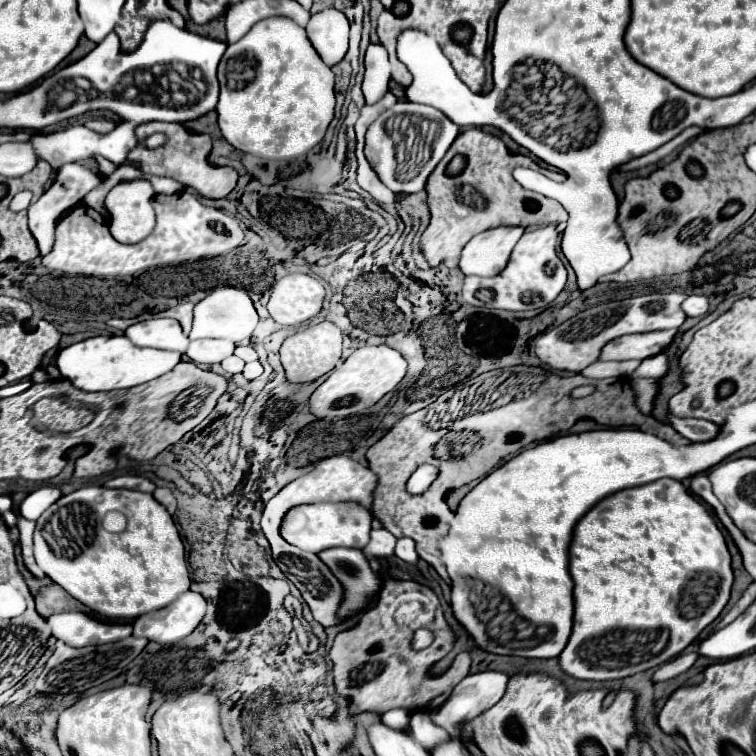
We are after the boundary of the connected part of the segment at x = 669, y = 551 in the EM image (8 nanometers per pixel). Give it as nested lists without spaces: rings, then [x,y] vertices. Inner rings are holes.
[[[660,478],[656,482],[644,484],[644,486],[634,486],[620,490],[606,500],[600,500],[592,510],[588,510],[580,522],[574,528],[574,538],[570,544],[570,576],[574,580],[574,628],[572,636],[568,640],[568,646],[560,654],[560,666],[566,674],[580,678],[580,680],[616,680],[616,678],[626,678],[656,666],[662,666],[676,658],[688,644],[692,644],[700,632],[718,618],[722,608],[726,606],[730,598],[730,588],[734,582],[732,566],[730,566],[730,554],[726,548],[726,540],[716,526],[714,518],[710,512],[704,508],[702,502],[698,502],[682,482],[674,478]]]

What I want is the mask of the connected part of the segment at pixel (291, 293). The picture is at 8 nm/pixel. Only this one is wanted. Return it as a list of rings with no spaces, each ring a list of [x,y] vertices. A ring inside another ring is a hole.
[[[288,274],[270,292],[268,312],[282,326],[298,326],[316,316],[324,300],[324,286],[308,274]]]

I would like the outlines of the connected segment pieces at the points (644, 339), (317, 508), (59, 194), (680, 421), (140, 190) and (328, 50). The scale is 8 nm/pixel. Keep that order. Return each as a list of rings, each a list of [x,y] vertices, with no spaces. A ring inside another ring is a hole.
[[[676,330],[670,332],[648,332],[638,336],[620,336],[602,348],[600,360],[644,360],[662,352],[674,338]]]
[[[320,502],[294,506],[288,510],[280,526],[280,534],[286,542],[314,554],[334,546],[364,548],[370,542],[370,530],[372,530],[372,514],[358,502]]]
[[[70,162],[70,164],[64,164],[64,166],[58,168],[52,186],[50,186],[42,196],[40,196],[40,200],[38,200],[36,204],[32,204],[32,206],[28,208],[30,232],[32,232],[32,236],[36,238],[42,256],[46,256],[46,254],[52,250],[54,228],[56,228],[58,218],[60,218],[66,210],[70,210],[70,208],[74,208],[76,204],[80,204],[88,190],[92,190],[92,188],[101,181],[101,176],[98,176],[96,172],[92,172],[88,166],[78,164],[78,162]]]
[[[670,416],[670,424],[690,442],[710,442],[720,434],[720,426],[703,419]]]
[[[148,180],[120,182],[106,196],[110,212],[110,232],[120,244],[138,244],[154,230],[152,198],[156,196]]]
[[[322,10],[306,26],[306,34],[318,56],[328,64],[338,64],[348,50],[348,20],[340,10]]]

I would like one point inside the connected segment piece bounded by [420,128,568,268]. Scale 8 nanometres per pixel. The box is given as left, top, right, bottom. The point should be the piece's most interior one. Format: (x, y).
(485, 195)

